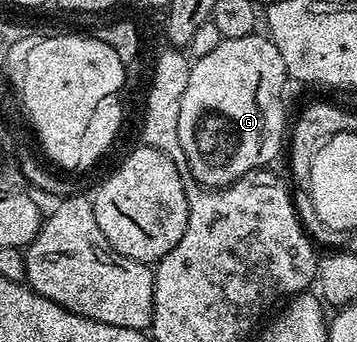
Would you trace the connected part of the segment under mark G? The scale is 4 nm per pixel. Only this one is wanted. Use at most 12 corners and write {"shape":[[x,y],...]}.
{"shape":[[267,34],[191,64],[178,109],[213,189],[286,143],[286,61]]}

